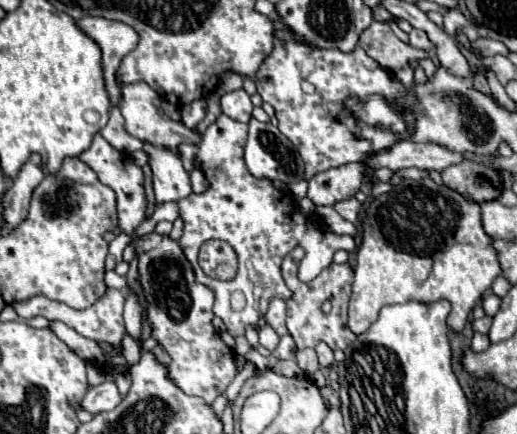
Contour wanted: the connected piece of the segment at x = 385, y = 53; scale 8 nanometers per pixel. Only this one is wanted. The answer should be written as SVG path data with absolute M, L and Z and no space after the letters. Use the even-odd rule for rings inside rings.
M372 21L368 29L360 33L358 45L384 69L402 69L412 59L422 59L428 53L410 47L410 43L400 41L388 23Z

